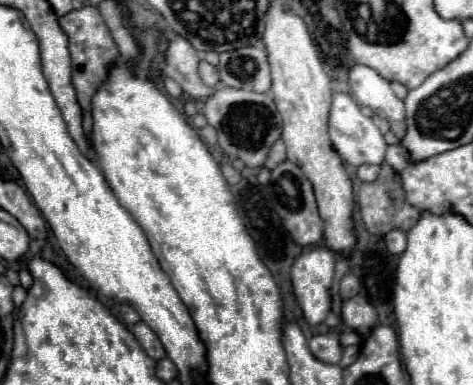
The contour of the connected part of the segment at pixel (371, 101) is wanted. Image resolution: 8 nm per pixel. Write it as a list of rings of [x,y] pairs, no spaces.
[[[362,64],[350,68],[348,82],[356,102],[360,106],[372,108],[380,118],[384,118],[398,140],[404,138],[404,122],[406,122],[404,102],[396,98],[396,94],[390,88],[390,82],[380,78],[376,70]]]

